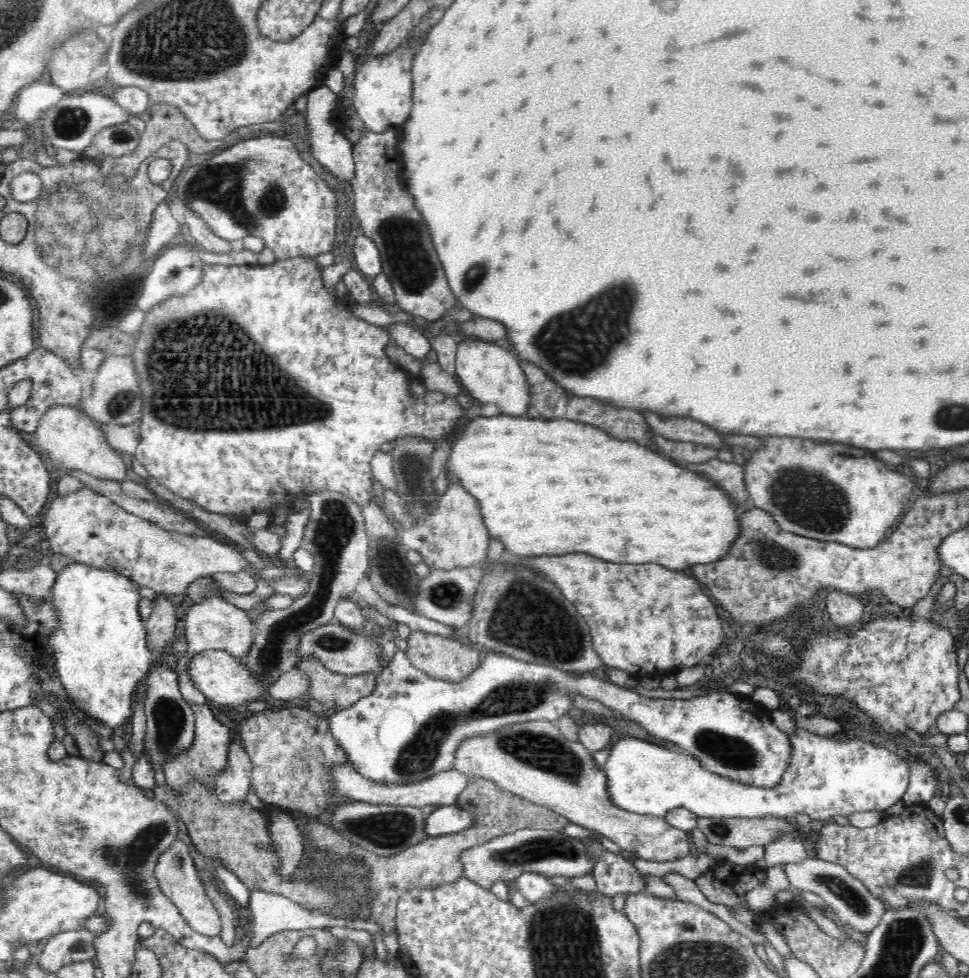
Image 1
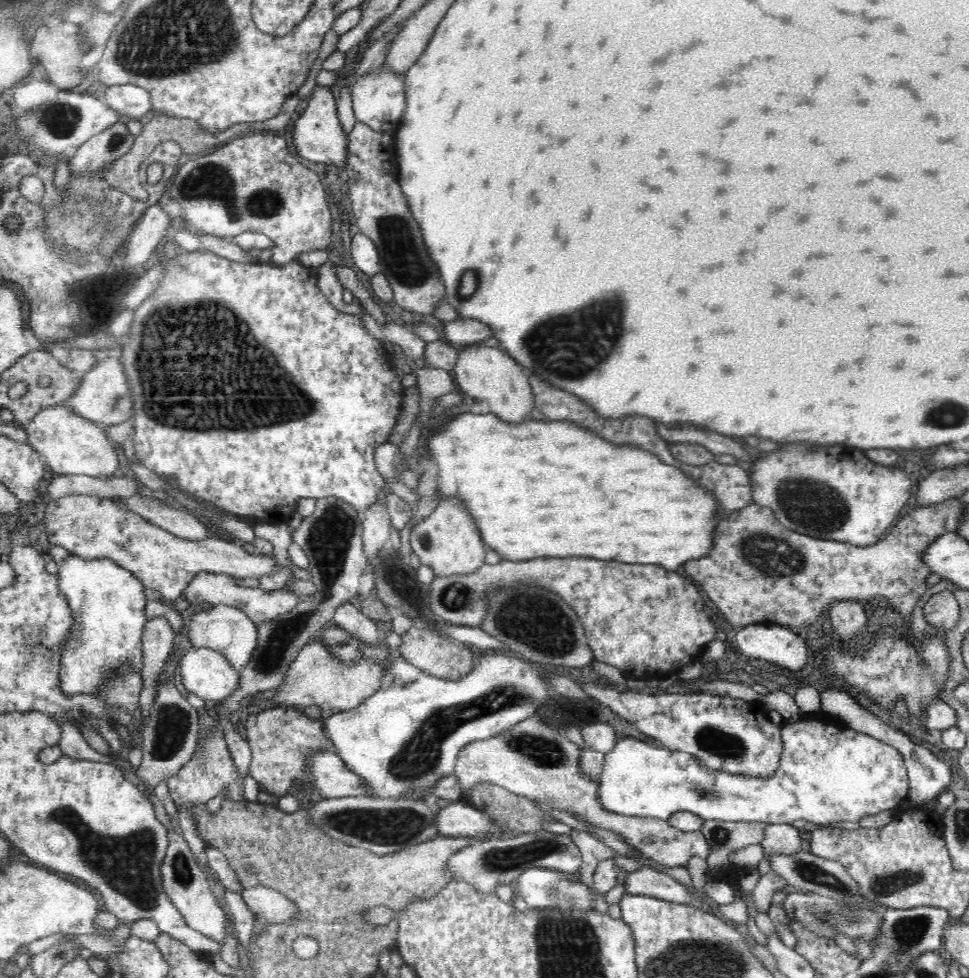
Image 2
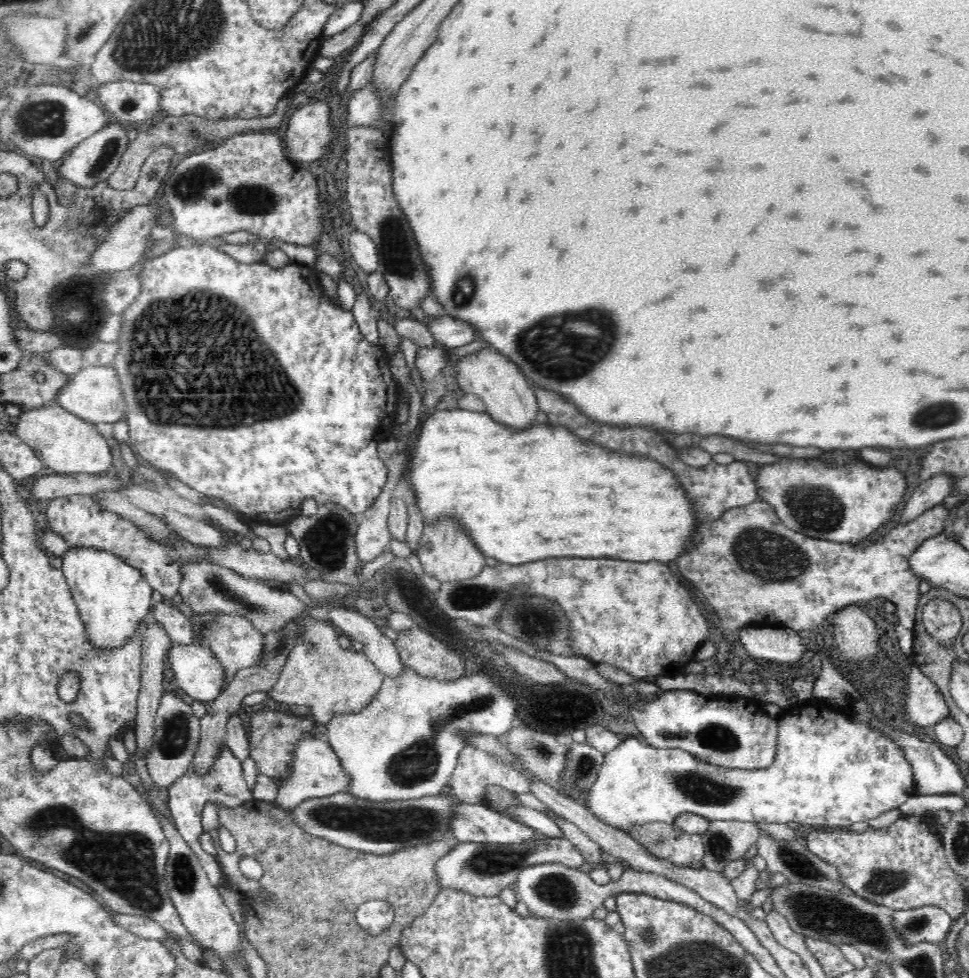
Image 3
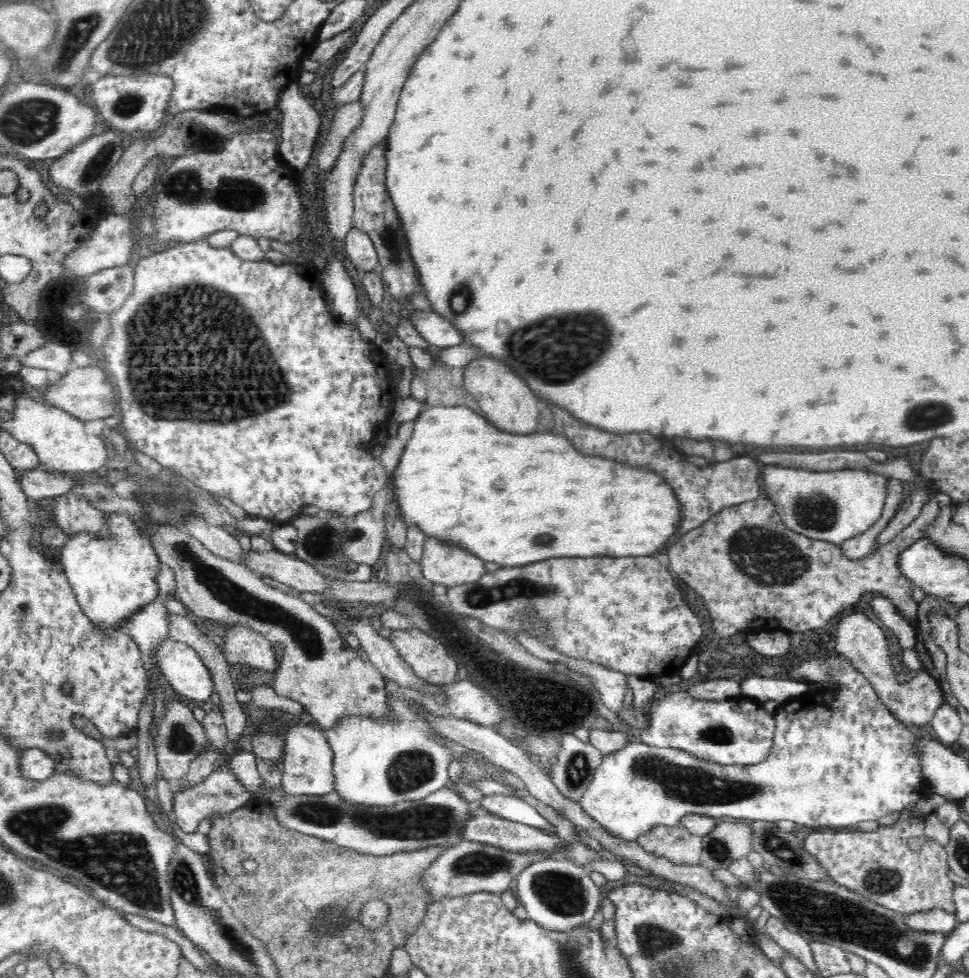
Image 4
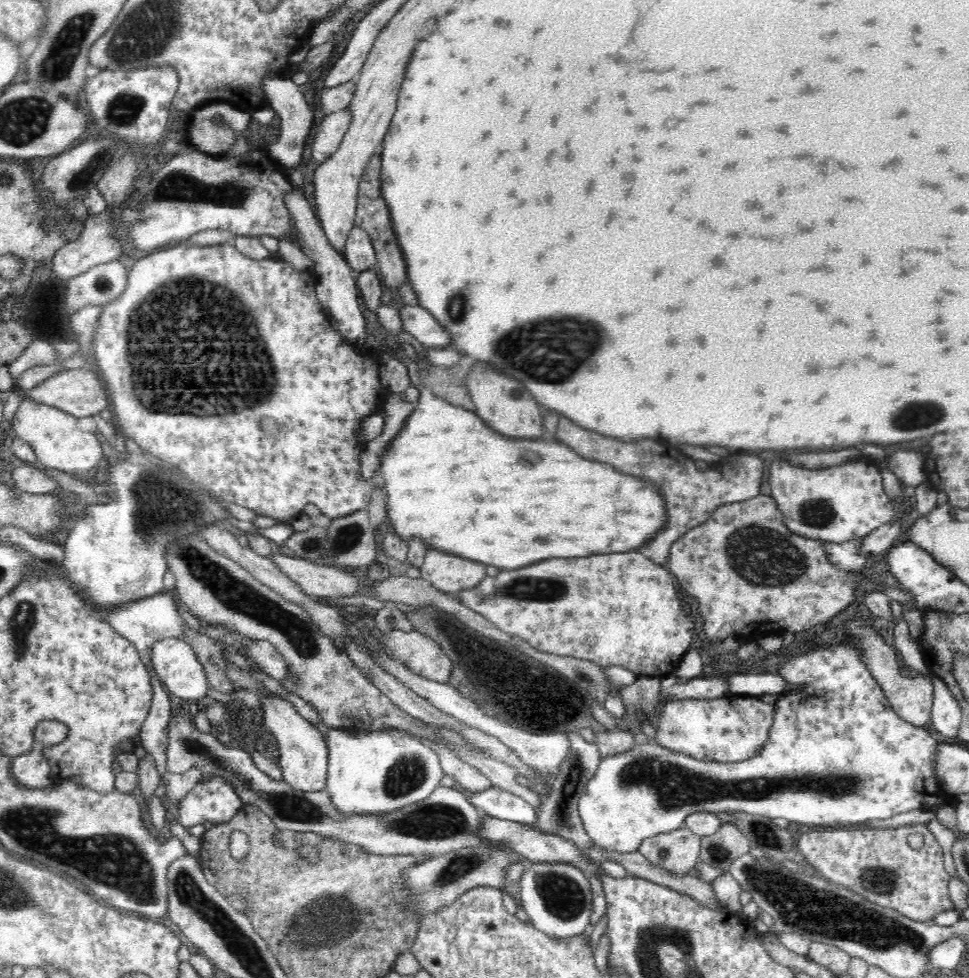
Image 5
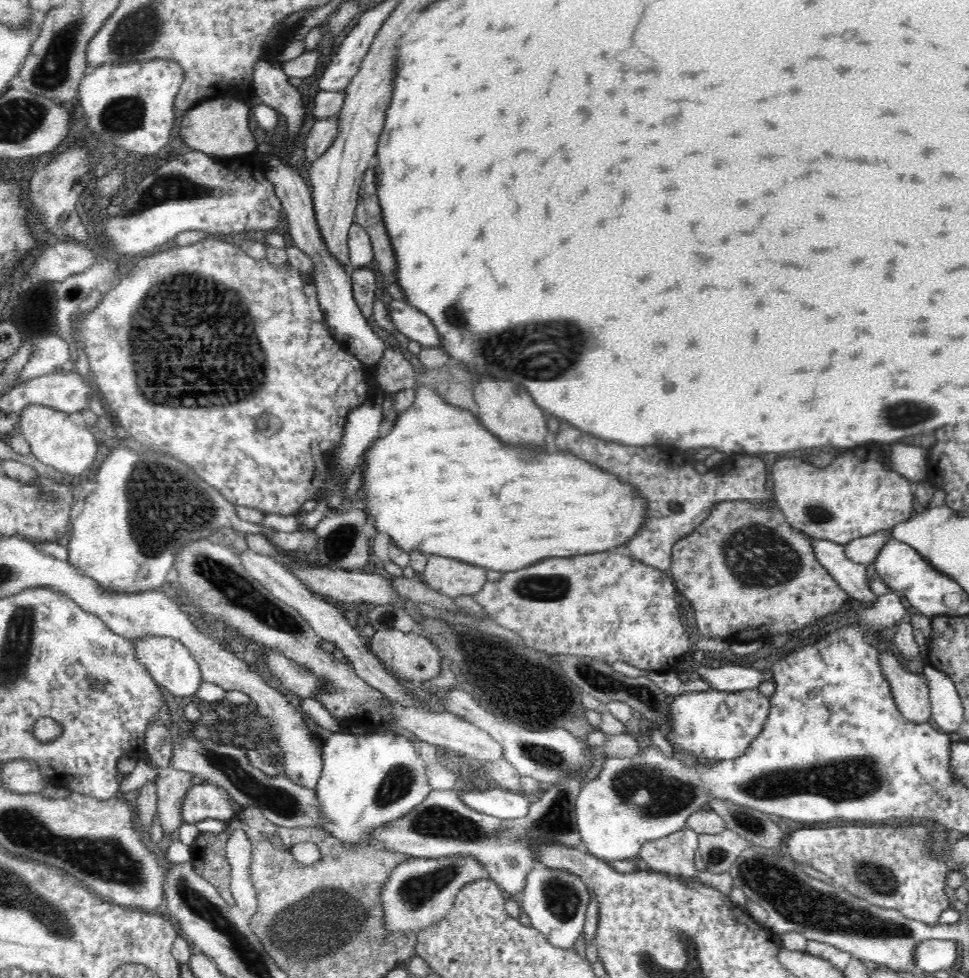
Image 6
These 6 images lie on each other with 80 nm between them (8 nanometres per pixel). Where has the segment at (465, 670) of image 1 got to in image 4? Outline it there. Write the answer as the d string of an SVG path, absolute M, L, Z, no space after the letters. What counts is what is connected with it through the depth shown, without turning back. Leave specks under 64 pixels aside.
M411 627L393 630L387 638L402 660L426 683L450 685L456 681L456 660L447 648L429 634Z

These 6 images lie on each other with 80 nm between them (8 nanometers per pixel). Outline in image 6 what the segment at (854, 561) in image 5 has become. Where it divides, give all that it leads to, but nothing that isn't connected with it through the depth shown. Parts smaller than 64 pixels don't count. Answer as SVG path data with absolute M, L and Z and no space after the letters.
M806 536L810 541L816 560L827 570L827 573L837 582L837 586L845 590L850 599L862 604L873 604L876 594L868 587L866 581L866 564L858 564L848 560L844 544L830 540L818 540Z

